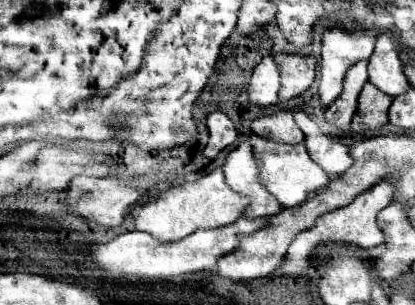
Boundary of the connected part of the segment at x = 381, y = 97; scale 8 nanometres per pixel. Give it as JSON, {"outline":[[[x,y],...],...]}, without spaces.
{"outline":[[[366,82],[360,96],[358,96],[358,108],[352,118],[352,132],[362,132],[362,130],[374,130],[380,128],[382,124],[388,122],[386,114],[390,108],[392,96],[384,94],[378,90],[374,84]]]}

